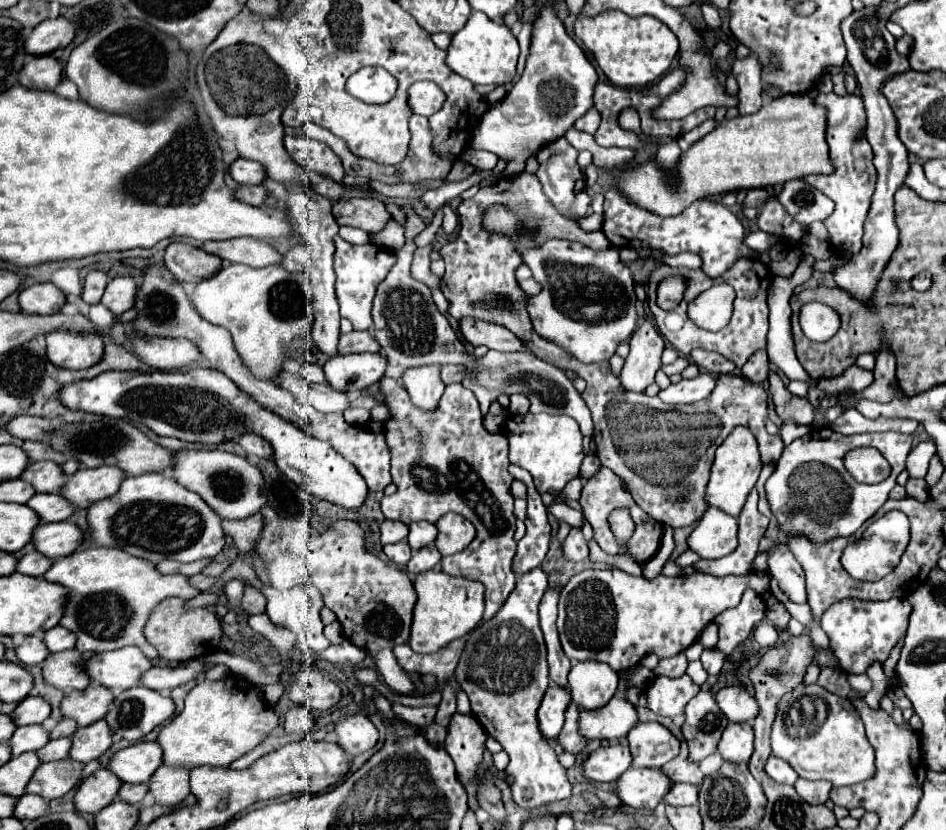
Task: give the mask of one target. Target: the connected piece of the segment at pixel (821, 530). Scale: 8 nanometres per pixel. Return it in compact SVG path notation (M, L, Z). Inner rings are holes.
M815 428L805 436L793 440L785 446L781 462L777 462L775 472L765 482L767 500L773 514L779 520L781 534L803 534L813 542L825 542L835 536L851 536L869 520L887 500L899 472L905 470L905 458L911 450L911 436L901 432L883 434L855 434L841 436L831 428ZM857 446L873 446L891 464L891 476L883 482L883 488L869 488L867 484L857 484L843 468L845 452Z

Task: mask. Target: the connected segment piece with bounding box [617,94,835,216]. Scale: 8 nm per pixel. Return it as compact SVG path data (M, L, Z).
M785 94L765 102L757 114L723 120L703 140L683 152L679 182L669 188L667 178L655 162L619 174L617 186L625 194L659 216L673 216L695 200L713 194L737 192L741 188L767 188L809 174L831 174L835 170L827 146L827 110L807 94Z

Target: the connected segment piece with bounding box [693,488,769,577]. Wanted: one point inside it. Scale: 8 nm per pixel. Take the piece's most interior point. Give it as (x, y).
(752, 525)

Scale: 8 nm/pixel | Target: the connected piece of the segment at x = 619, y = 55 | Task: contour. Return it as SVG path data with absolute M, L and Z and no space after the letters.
M609 10L597 18L577 18L573 24L573 32L593 54L595 62L611 80L611 84L623 88L639 88L653 84L669 70L679 50L677 36L663 22L651 16L629 18L619 10Z

